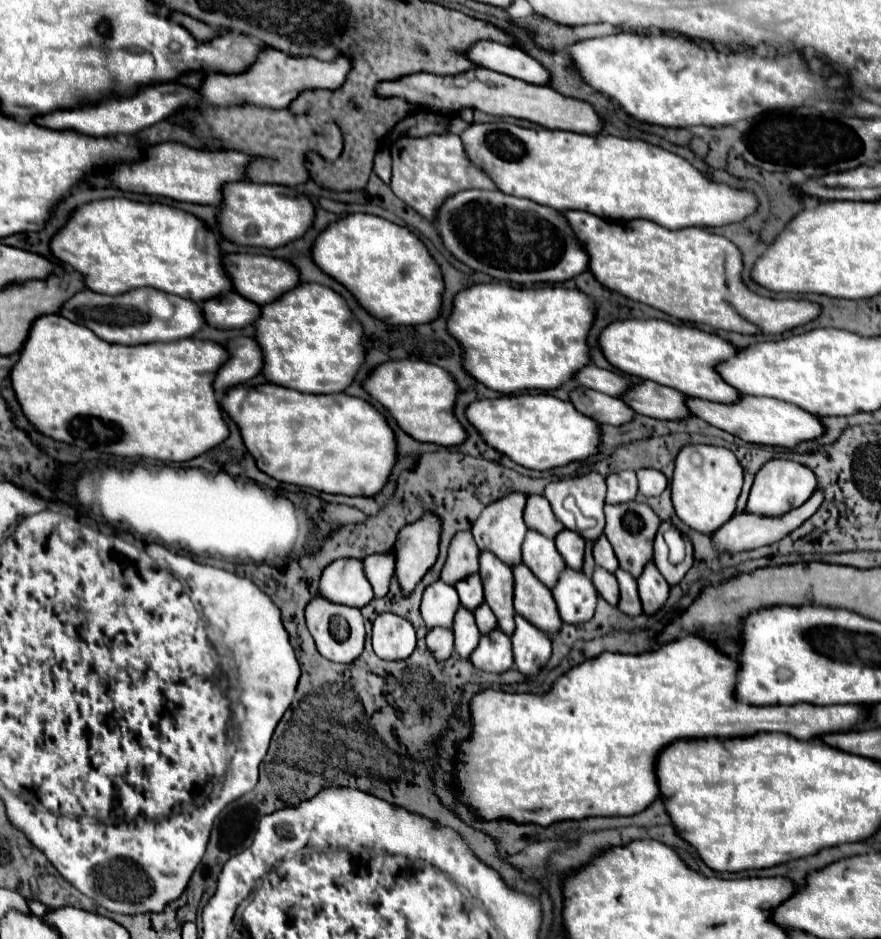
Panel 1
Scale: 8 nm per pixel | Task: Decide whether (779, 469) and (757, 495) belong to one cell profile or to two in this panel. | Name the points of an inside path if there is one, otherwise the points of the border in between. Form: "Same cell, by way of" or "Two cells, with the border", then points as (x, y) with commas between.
Same cell, by way of (767, 480)

